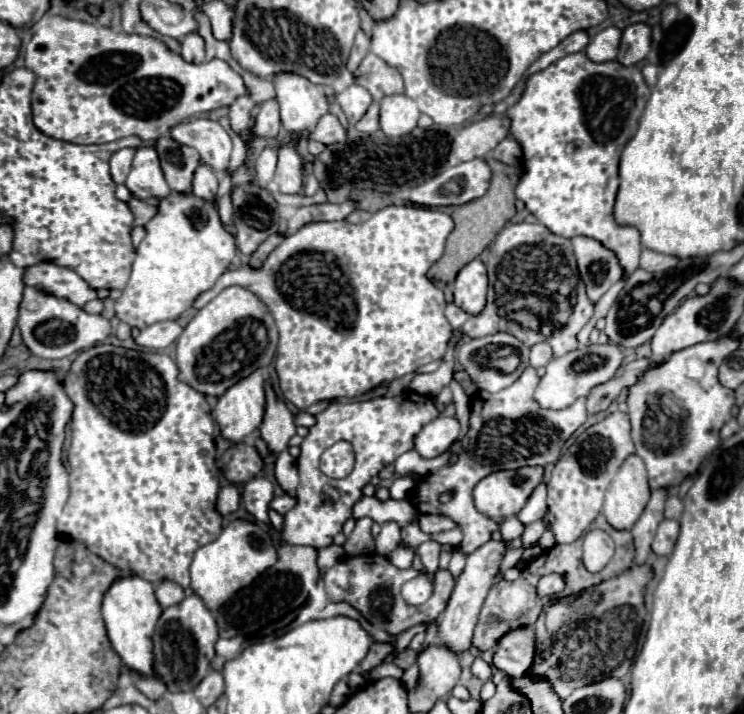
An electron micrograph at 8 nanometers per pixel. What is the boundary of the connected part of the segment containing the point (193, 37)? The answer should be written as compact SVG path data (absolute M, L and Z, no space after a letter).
M193 32L193 34L187 34L181 42L181 56L187 60L187 62L197 62L201 64L205 60L205 42L203 38Z

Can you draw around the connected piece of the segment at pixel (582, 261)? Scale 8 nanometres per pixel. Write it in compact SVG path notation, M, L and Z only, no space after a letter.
M575 236L571 240L577 256L579 274L587 284L587 294L591 302L597 302L623 276L621 264L617 262L613 250L605 248L593 238Z

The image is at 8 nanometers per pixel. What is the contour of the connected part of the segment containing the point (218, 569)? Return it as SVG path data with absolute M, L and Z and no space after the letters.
M245 518L229 522L217 540L201 546L191 562L191 588L203 598L209 610L217 610L239 588L249 586L259 574L277 562L277 552L271 536L257 524Z

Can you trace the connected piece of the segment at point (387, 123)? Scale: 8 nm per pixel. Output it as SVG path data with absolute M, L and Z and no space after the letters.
M405 94L387 96L379 104L381 104L379 124L381 124L381 130L387 138L401 138L417 126L419 108Z

